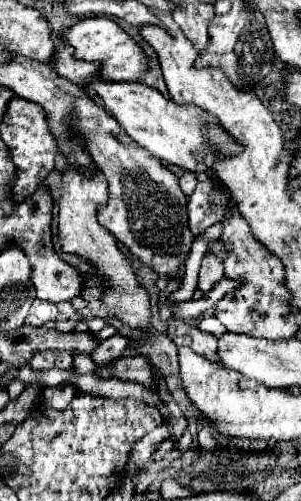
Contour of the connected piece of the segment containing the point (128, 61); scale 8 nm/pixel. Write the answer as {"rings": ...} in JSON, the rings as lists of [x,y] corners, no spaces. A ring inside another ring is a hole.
{"rings":[[[93,16],[77,22],[71,28],[63,28],[61,32],[65,40],[75,48],[77,60],[89,60],[89,62],[99,62],[101,64],[101,78],[111,80],[111,82],[135,82],[139,76],[149,70],[147,54],[143,48],[113,20],[103,18],[103,16]]]}

